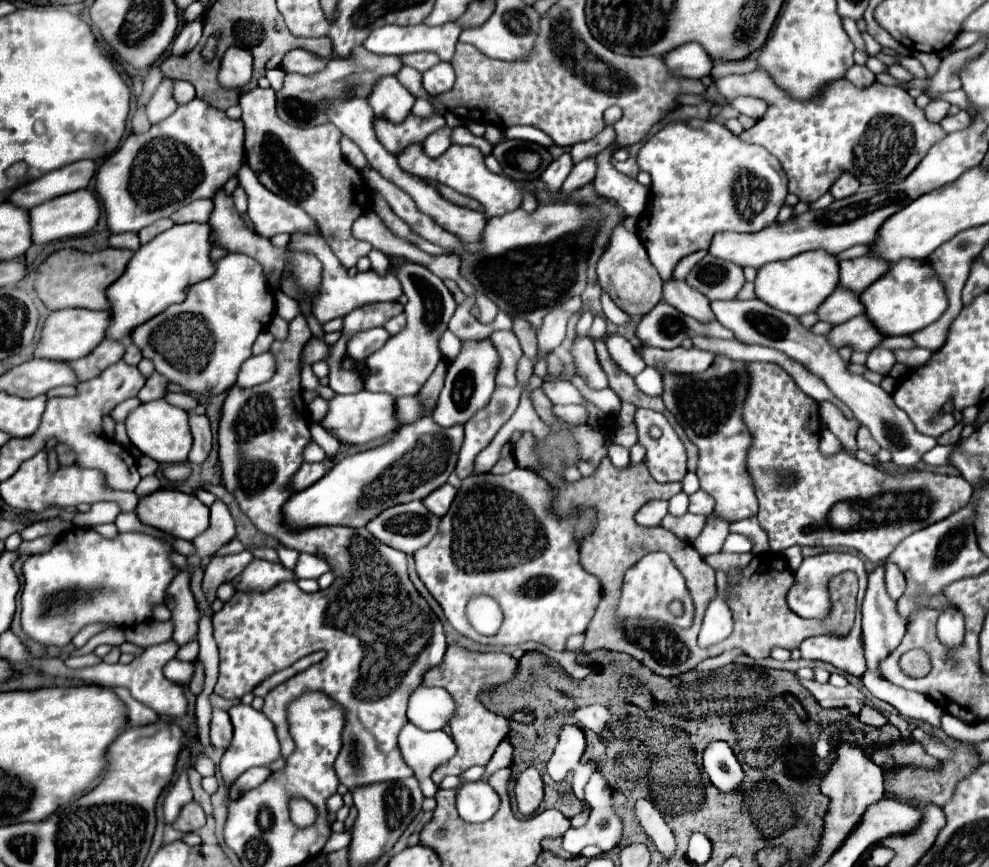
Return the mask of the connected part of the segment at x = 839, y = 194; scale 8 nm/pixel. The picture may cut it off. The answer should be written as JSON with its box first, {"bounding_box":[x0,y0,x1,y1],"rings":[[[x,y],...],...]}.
{"bounding_box":[830,174,858,200],"rings":[[[842,174],[838,180],[836,180],[836,184],[832,186],[832,190],[830,190],[830,194],[834,196],[834,200],[842,200],[842,198],[848,198],[848,196],[852,196],[852,194],[856,194],[858,192],[858,182],[856,182],[856,178],[852,178],[852,176],[848,176],[848,174]]]}

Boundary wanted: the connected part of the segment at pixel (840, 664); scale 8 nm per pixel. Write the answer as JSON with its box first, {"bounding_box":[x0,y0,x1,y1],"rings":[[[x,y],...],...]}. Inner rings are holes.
{"bounding_box":[800,606,868,678],"rings":[[[858,606],[854,628],[846,638],[836,638],[836,636],[806,638],[800,644],[800,652],[802,658],[830,662],[836,668],[860,678],[868,670],[860,638],[862,638],[862,630],[860,630],[860,606]]]}

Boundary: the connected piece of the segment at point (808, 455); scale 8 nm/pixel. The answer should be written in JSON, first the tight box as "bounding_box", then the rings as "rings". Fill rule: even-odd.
{"bounding_box":[742,362,972,562],"rings":[[[750,362],[748,372],[752,382],[742,412],[754,438],[752,450],[748,452],[748,468],[760,502],[758,522],[768,534],[772,552],[784,552],[794,544],[822,544],[824,548],[854,548],[868,560],[882,562],[906,536],[944,520],[948,514],[968,504],[972,486],[962,476],[934,474],[926,470],[886,474],[850,454],[822,456],[818,452],[818,402],[806,396],[778,364]],[[836,502],[850,502],[856,510],[868,512],[870,526],[848,532],[832,528],[826,516]]]}

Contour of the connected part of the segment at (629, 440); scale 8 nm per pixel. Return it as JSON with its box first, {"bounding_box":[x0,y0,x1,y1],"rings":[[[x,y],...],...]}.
{"bounding_box":[613,423,636,448],"rings":[[[632,423],[625,427],[618,428],[613,435],[613,442],[626,448],[632,448],[636,444],[636,427]]]}

